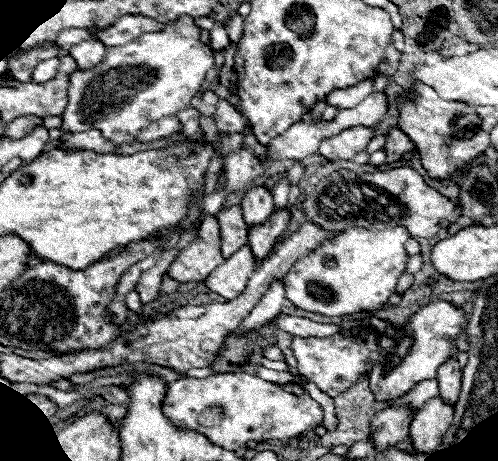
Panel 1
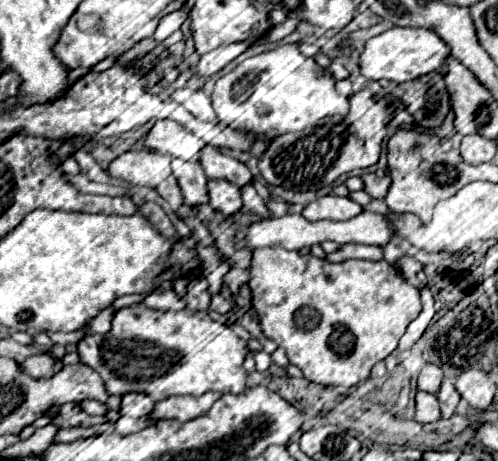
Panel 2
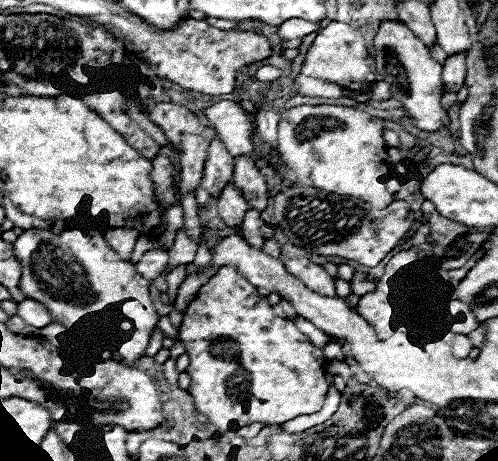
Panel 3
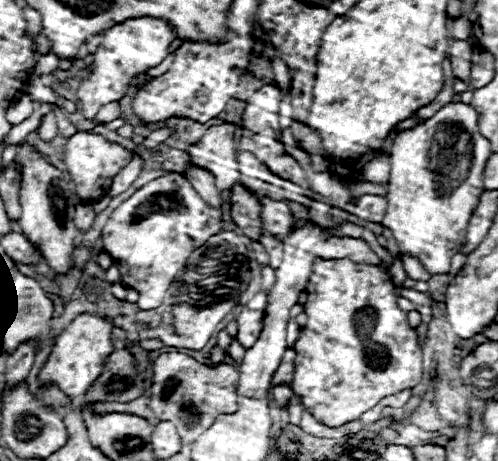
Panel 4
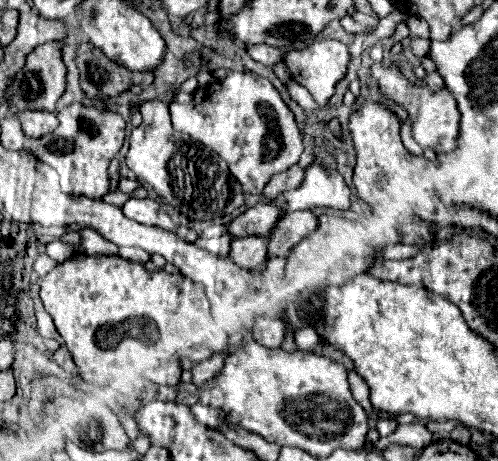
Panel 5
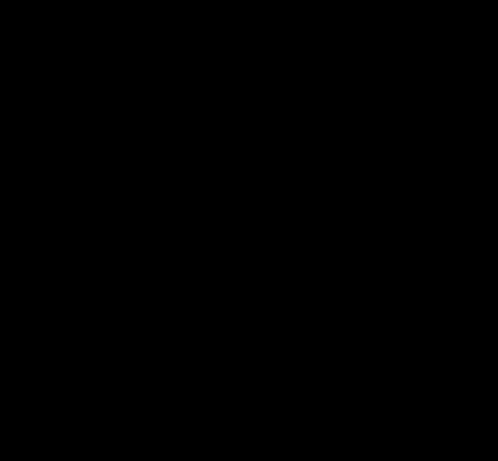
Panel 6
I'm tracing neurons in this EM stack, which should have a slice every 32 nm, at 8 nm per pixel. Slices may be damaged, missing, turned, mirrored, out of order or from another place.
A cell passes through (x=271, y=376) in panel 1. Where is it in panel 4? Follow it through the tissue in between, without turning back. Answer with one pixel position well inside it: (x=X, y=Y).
(x=109, y=112)

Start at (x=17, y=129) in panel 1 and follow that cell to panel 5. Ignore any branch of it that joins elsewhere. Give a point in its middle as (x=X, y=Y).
(x=395, y=456)

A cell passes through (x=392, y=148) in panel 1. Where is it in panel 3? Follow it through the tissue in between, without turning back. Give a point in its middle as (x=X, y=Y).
(x=360, y=285)

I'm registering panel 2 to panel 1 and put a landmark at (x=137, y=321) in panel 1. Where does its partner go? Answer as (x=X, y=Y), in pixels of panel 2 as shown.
(x=63, y=141)

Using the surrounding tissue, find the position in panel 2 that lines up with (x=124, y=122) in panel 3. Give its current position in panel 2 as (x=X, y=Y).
(x=91, y=200)

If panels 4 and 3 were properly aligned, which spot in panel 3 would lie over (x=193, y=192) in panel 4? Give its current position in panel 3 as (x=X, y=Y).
(x=281, y=141)

